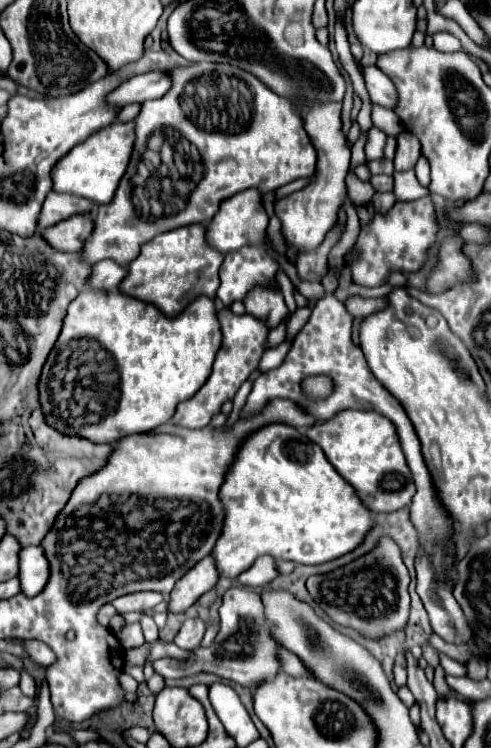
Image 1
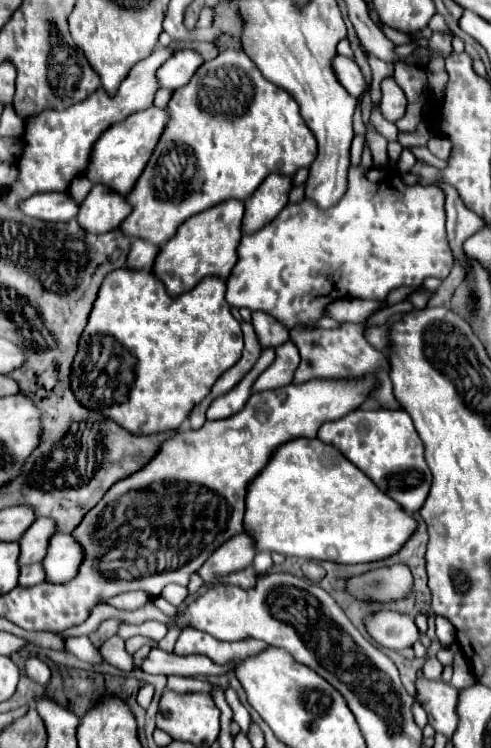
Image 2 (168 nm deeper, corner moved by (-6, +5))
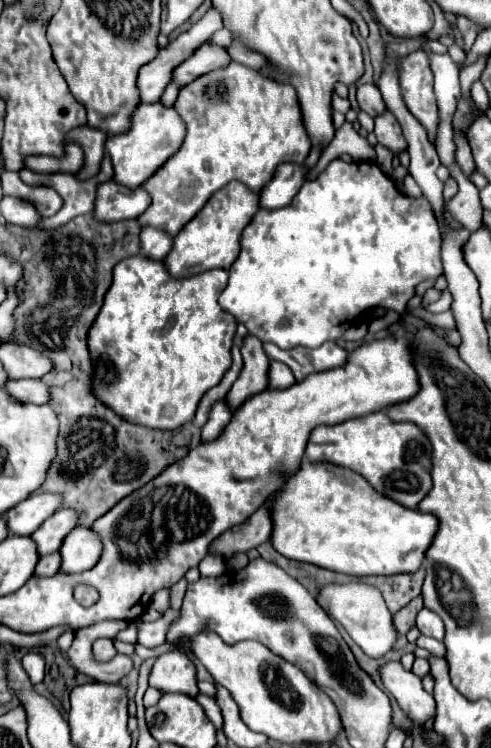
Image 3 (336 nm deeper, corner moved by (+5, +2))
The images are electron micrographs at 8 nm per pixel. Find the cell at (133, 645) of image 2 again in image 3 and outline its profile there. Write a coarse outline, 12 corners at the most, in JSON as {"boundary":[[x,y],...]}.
{"boundary":[[101,638],[93,644],[97,660],[105,662],[115,656],[113,640]]}

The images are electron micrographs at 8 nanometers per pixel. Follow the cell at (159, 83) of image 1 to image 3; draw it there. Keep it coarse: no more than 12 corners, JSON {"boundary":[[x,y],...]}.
{"boundary":[[203,44],[173,72],[185,86],[207,72],[225,68],[227,46]]}

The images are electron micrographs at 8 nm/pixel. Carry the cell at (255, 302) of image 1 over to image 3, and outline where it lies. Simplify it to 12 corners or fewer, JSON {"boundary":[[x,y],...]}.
{"boundary":[[255,336],[241,348],[243,370],[225,404],[231,414],[269,384],[269,358]]}

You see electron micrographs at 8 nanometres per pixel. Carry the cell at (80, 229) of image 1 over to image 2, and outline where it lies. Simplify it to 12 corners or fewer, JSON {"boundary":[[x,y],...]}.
{"boundary":[[94,185],[76,221],[84,231],[114,231],[128,203],[104,185]]}

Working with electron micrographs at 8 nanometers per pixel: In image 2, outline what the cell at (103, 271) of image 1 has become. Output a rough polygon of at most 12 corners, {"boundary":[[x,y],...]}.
{"boundary":[[134,241],[126,257],[132,271],[150,269],[156,245]]}

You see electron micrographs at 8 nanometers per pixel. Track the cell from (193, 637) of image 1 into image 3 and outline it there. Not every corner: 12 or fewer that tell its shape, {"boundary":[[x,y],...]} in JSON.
{"boundary":[[185,652],[159,656],[149,686],[197,696],[195,666]]}

